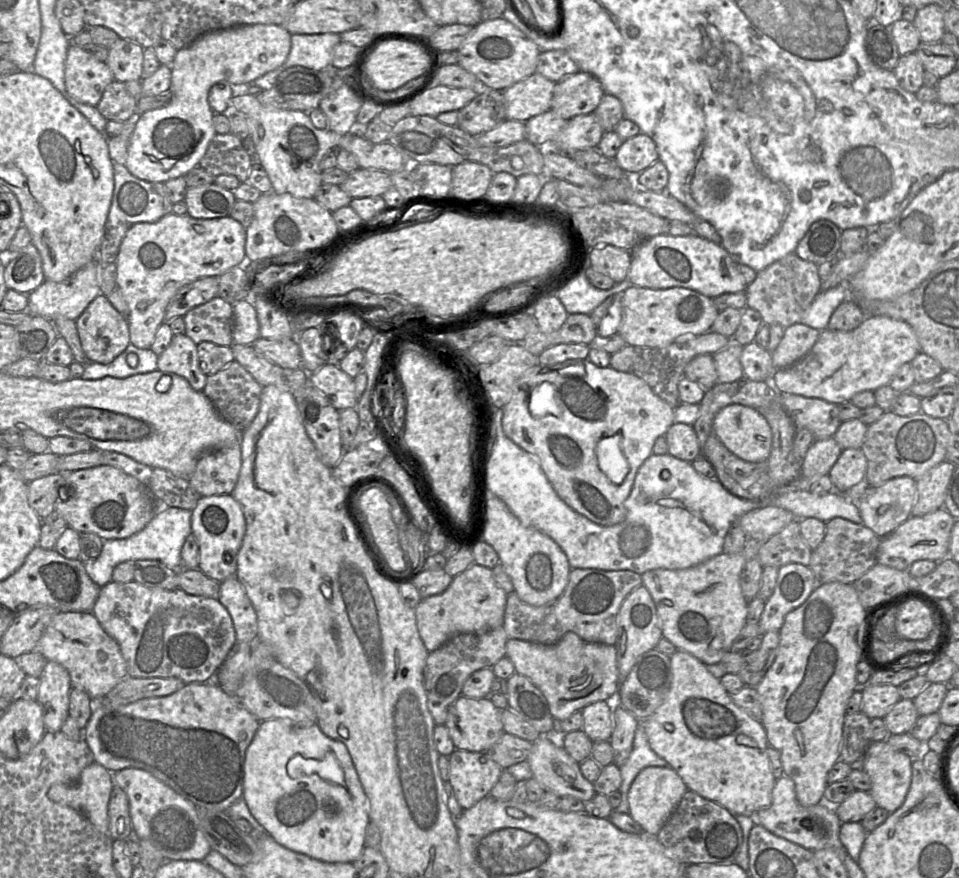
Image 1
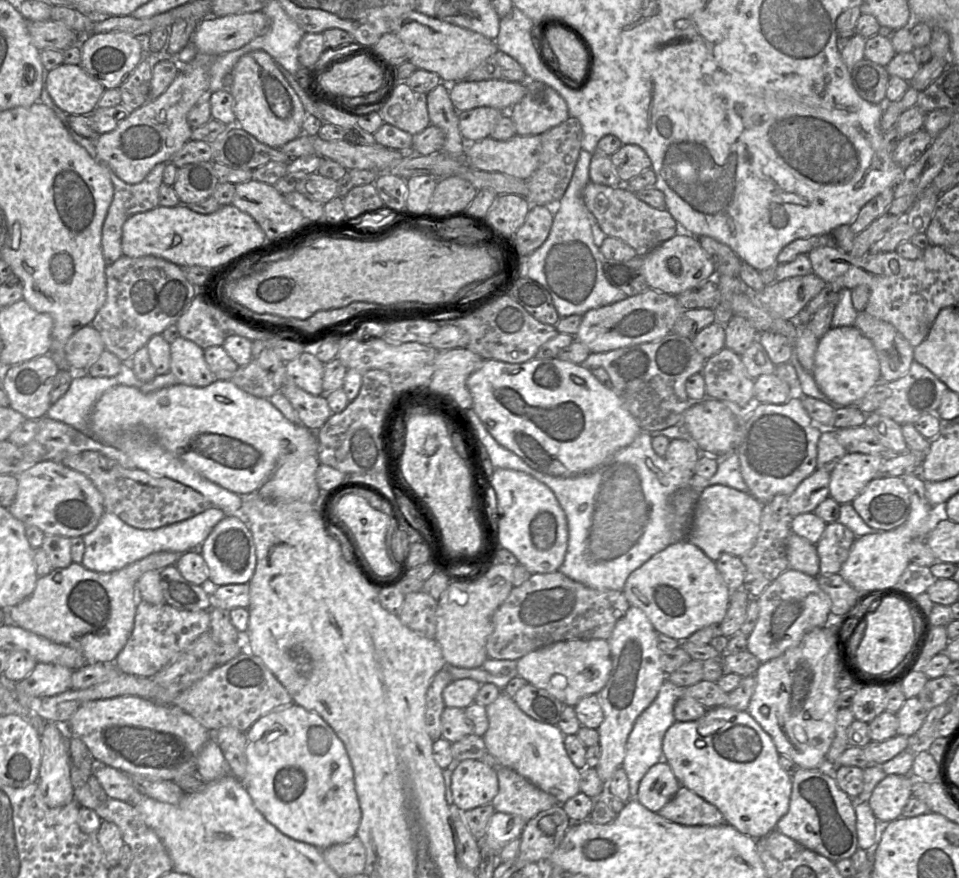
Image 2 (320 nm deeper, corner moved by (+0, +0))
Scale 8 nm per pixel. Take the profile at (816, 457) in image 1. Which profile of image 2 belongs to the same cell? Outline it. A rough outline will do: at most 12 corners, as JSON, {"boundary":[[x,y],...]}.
{"boundary":[[817,469],[788,497],[789,515],[813,512],[829,497],[830,473]]}

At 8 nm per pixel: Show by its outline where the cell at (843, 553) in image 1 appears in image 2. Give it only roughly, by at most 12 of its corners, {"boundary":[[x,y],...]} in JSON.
{"boundary":[[838,521],[816,544],[819,575],[838,574],[856,538]]}

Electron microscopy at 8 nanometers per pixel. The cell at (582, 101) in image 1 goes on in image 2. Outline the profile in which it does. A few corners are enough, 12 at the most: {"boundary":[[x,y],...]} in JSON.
{"boundary":[[526,80],[510,110],[516,135],[541,135],[569,118],[549,85]]}

